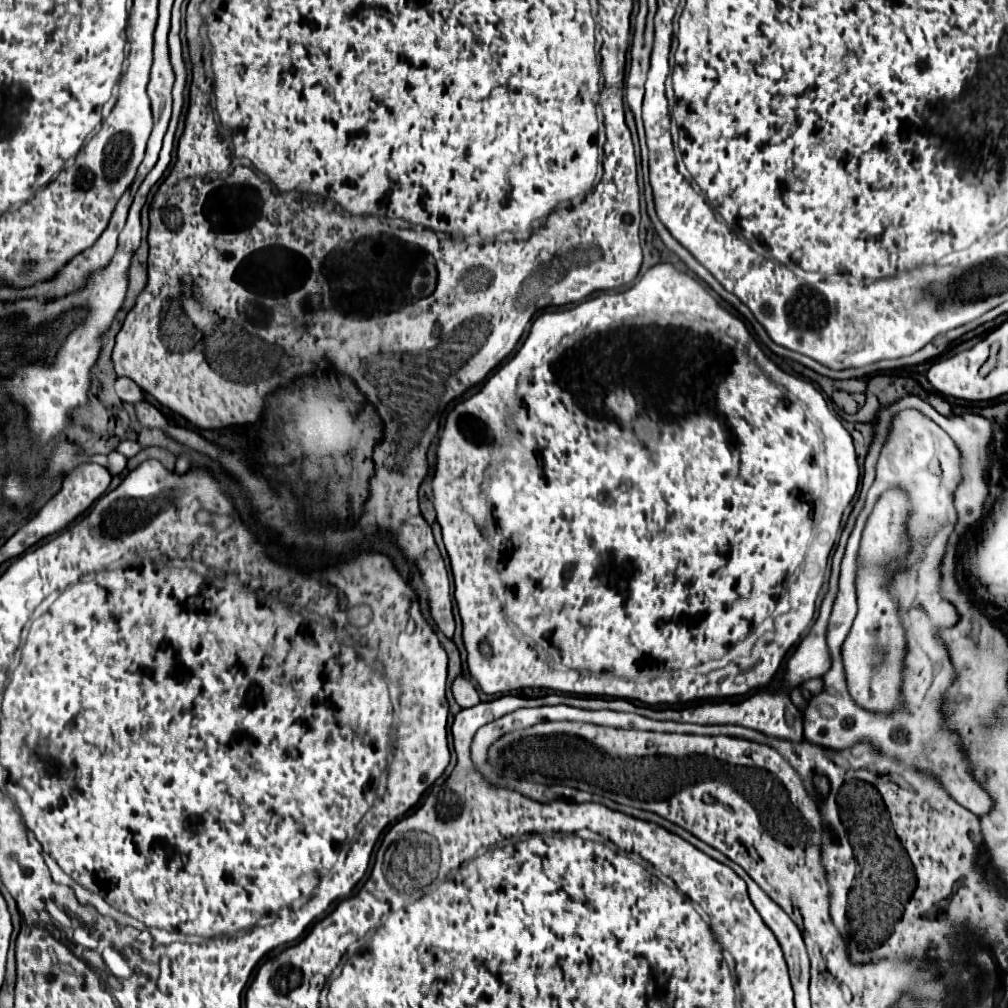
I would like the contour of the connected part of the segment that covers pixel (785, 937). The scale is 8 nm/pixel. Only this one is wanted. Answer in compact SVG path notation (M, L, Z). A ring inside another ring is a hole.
M743 874L741 878L747 882L747 888L749 888L749 896L751 896L753 906L761 914L763 922L777 936L777 940L779 940L779 944L781 944L781 948L785 952L785 960L789 964L791 984L795 986L795 974L809 974L809 958L807 958L807 950L805 950L805 944L803 944L803 936L799 932L799 928L795 926L795 922L785 914L785 910L779 904L775 904L749 878L749 874Z

